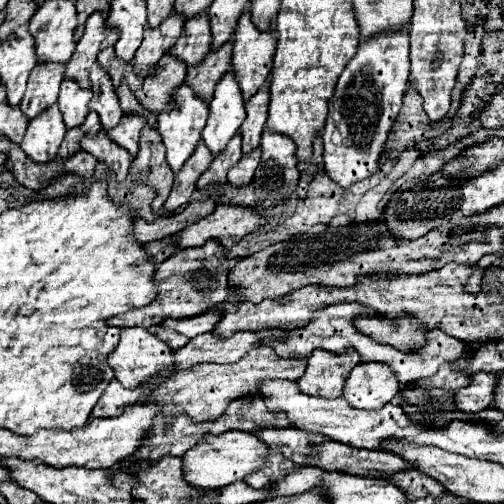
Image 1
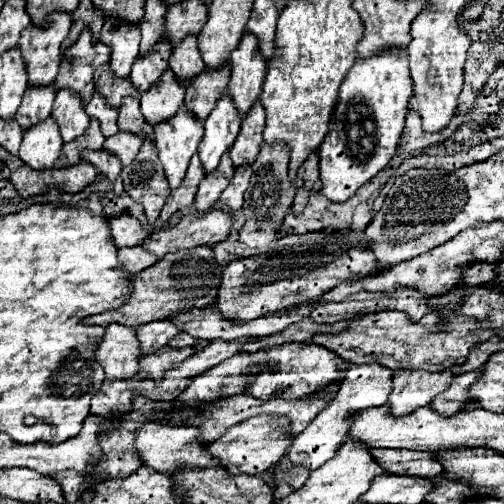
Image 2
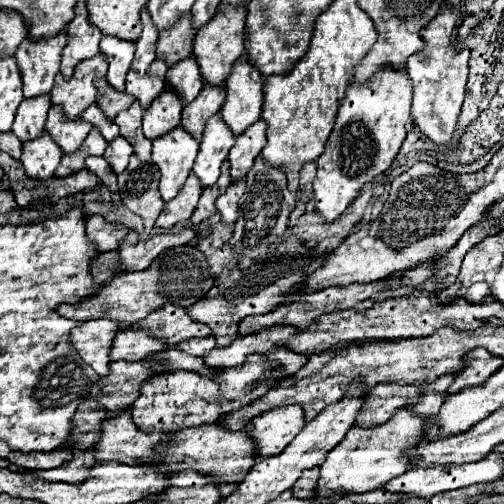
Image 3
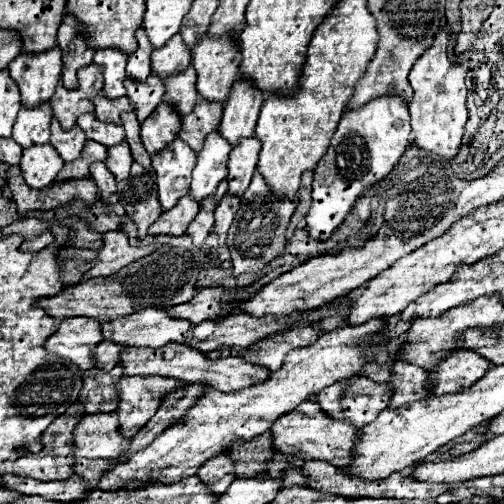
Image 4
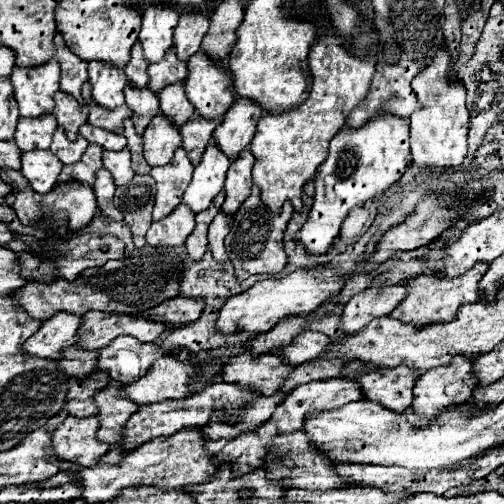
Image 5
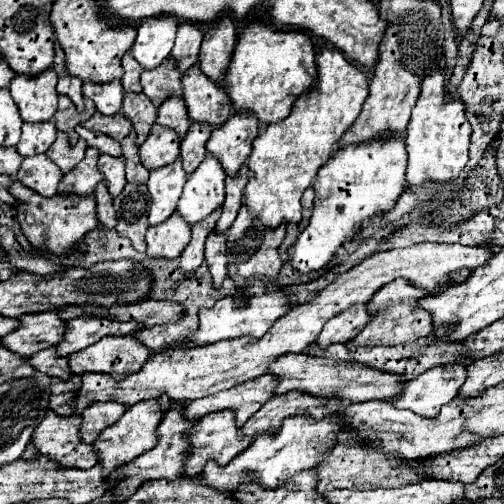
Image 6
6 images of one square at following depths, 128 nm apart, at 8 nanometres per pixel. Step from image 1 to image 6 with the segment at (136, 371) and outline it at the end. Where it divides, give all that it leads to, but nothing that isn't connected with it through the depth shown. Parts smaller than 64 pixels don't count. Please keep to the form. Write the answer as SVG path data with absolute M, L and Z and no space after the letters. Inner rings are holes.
M56 310L22 316L20 328L4 338L4 346L24 358L30 358L44 348L60 344L64 340L64 332L66 322L58 316Z

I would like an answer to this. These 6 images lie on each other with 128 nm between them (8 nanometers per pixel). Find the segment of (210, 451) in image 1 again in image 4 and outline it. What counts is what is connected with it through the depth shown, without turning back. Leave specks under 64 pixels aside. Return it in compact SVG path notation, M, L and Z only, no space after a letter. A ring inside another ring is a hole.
M304 400L292 412L280 416L272 428L272 450L282 454L296 454L304 460L324 460L332 466L344 468L350 464L352 448L356 444L356 428L348 420L332 420L326 412L318 408L316 402Z

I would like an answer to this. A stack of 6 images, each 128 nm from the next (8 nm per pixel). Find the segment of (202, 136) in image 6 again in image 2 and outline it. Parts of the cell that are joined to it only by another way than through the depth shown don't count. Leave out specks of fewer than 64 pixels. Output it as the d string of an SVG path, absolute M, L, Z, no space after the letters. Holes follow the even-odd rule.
M230 66L224 68L206 68L200 76L194 76L186 88L186 108L198 116L200 122L210 114L218 96L226 90L230 80Z

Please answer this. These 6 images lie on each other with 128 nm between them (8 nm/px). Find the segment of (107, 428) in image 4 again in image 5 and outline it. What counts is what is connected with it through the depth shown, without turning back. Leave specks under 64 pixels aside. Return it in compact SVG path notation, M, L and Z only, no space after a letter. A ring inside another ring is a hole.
M68 416L64 424L52 432L52 446L60 460L68 460L80 466L98 464L100 456L110 450L110 444L104 444L96 438L100 430L98 416L76 418Z

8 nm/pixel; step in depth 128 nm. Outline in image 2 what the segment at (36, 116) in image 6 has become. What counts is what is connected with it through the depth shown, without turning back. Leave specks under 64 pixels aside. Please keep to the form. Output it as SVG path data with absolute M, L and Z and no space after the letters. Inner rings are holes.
M52 12L46 26L28 24L20 36L20 50L28 70L28 82L46 86L54 82L62 62L62 42L68 36L72 18L68 12Z

